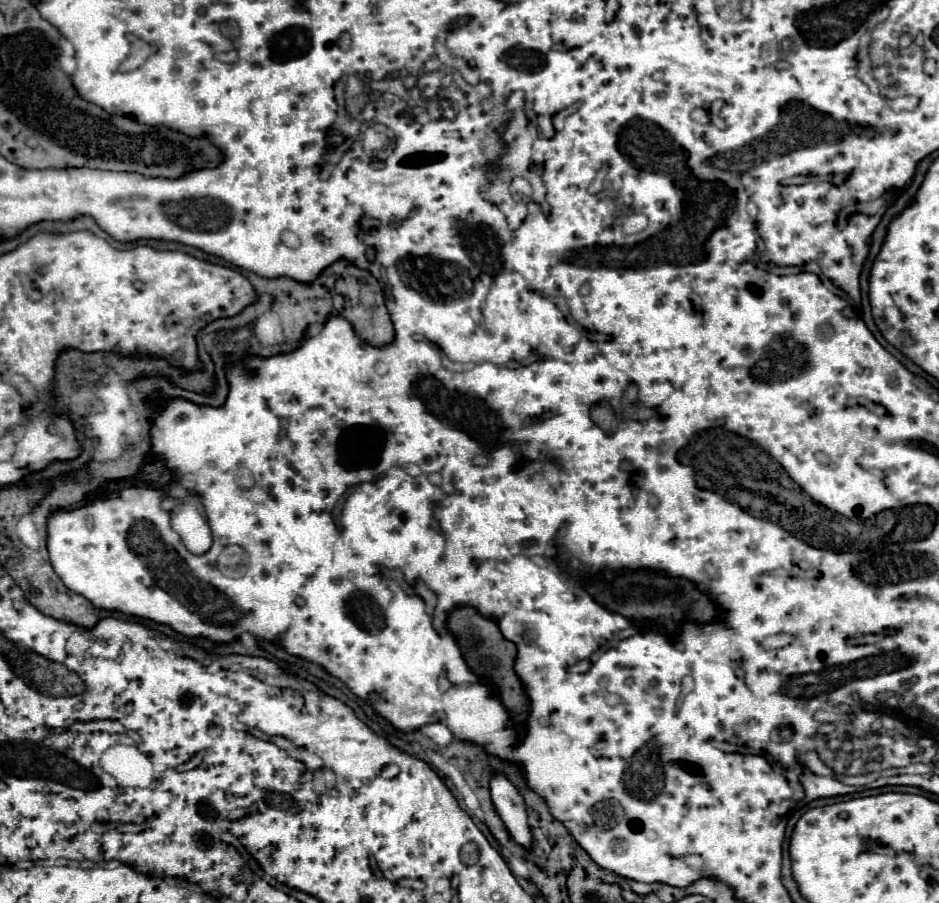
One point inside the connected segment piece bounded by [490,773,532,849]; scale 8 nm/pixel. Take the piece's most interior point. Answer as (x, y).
(509, 804)

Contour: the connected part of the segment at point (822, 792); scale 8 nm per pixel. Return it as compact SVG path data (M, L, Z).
M802 777L802 787L804 787L804 797L802 797L804 803L814 801L818 797L834 797L854 791L854 787L842 785L832 777Z

